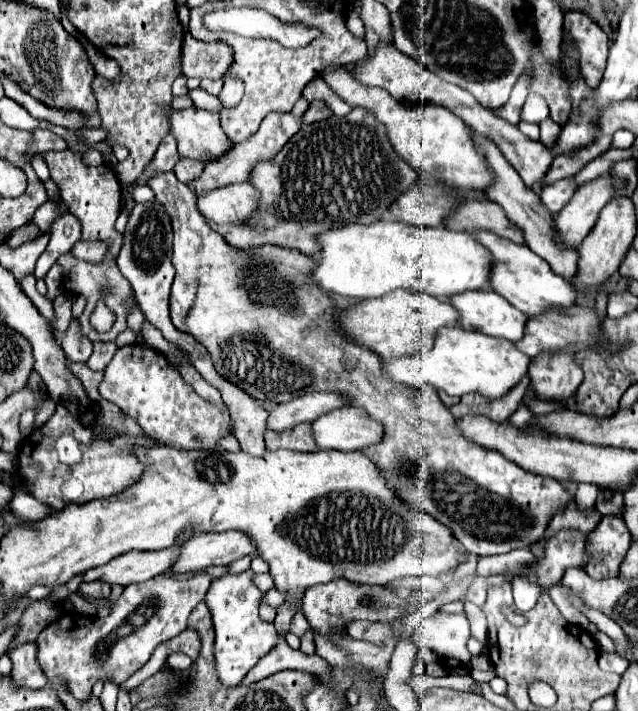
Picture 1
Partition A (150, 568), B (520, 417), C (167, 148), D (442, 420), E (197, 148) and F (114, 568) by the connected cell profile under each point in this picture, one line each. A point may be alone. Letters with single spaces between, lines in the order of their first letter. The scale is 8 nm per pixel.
A F
B
C
D
E

